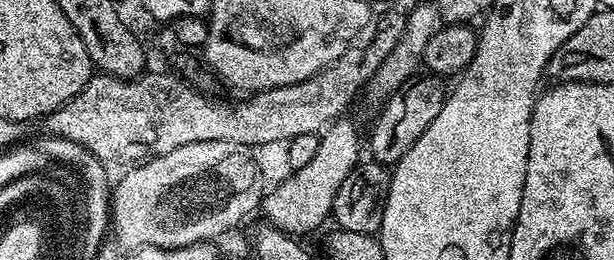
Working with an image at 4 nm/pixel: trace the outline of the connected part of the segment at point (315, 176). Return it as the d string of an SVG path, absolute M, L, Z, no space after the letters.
M347 117L335 120L319 135L317 154L306 165L301 165L301 169L291 171L288 179L281 180L272 191L270 188L264 194L261 215L271 226L281 229L286 235L304 237L331 219L337 189L341 189L341 181L349 177L361 159L359 131L349 120Z

